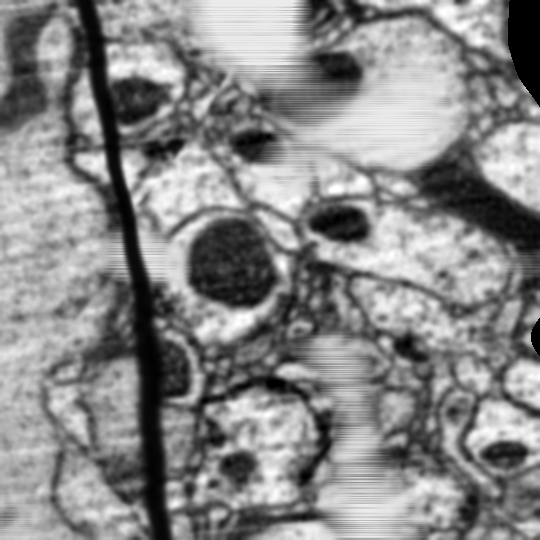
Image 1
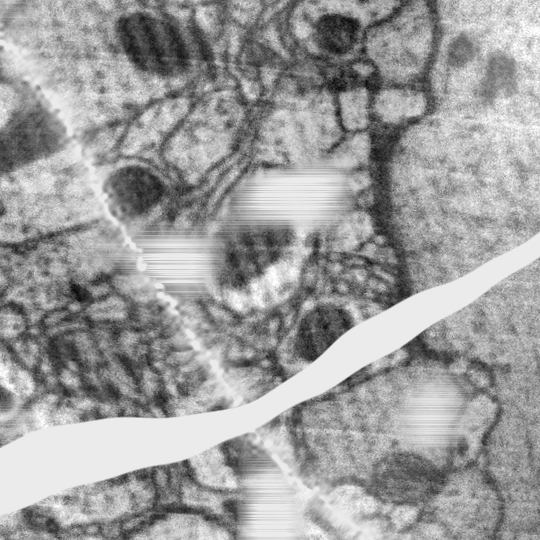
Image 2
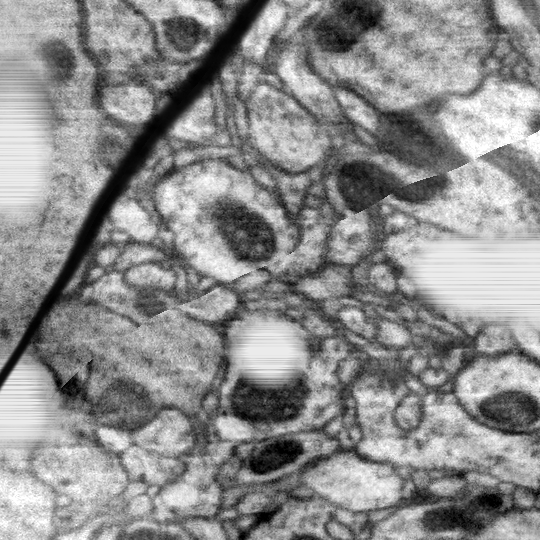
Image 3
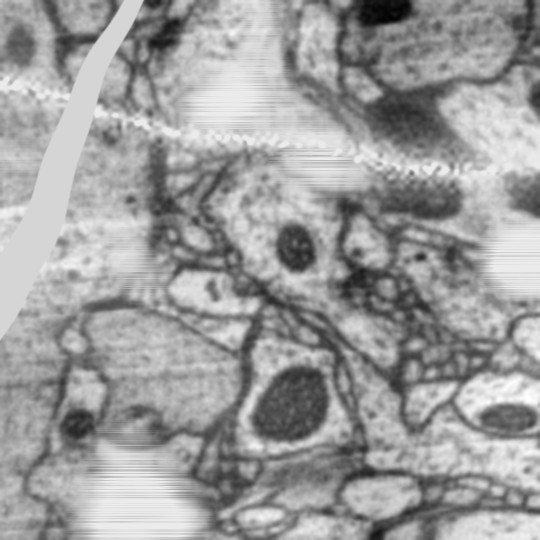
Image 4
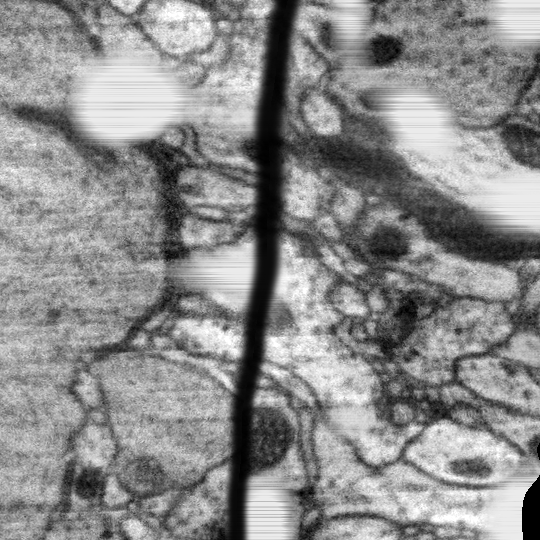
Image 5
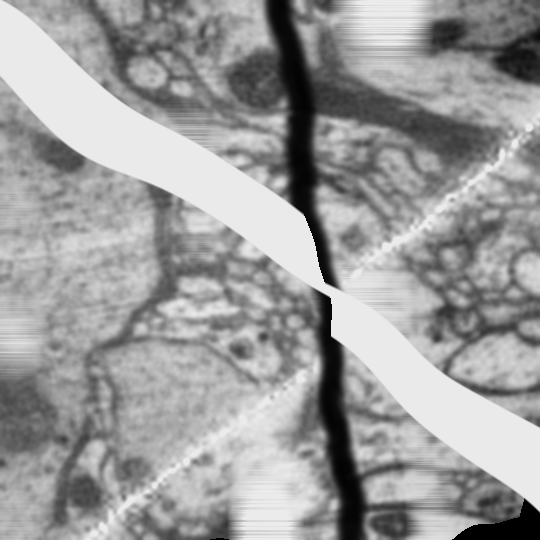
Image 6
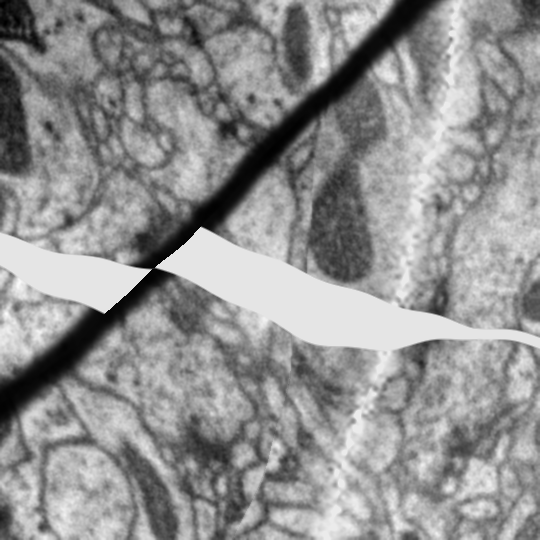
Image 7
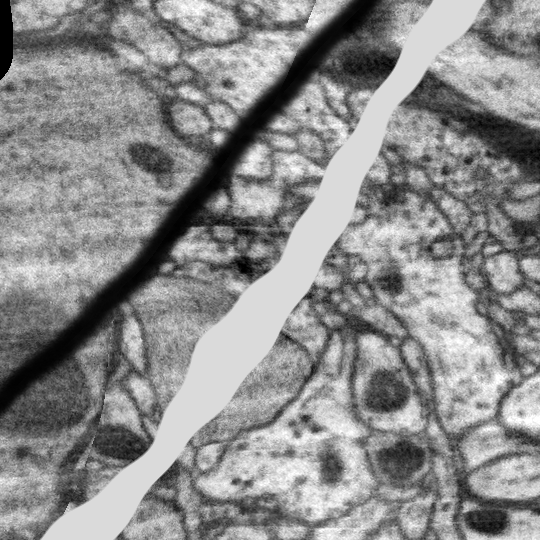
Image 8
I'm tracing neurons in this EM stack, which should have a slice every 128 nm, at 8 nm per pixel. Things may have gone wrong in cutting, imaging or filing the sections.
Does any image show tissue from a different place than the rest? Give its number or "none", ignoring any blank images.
7

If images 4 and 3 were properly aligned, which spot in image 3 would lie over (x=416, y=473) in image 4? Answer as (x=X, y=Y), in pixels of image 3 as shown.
(x=411, y=461)

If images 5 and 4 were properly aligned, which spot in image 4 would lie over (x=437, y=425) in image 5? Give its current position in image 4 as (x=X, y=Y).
(x=476, y=379)

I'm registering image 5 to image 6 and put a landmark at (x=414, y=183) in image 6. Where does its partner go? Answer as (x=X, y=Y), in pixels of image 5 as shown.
(x=374, y=253)

